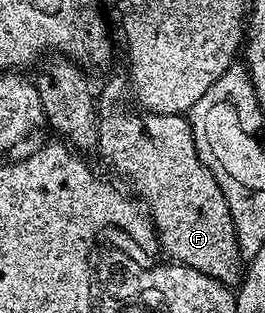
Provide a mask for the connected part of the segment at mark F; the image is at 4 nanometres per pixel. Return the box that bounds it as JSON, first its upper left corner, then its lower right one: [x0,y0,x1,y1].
[97,86,247,287]

